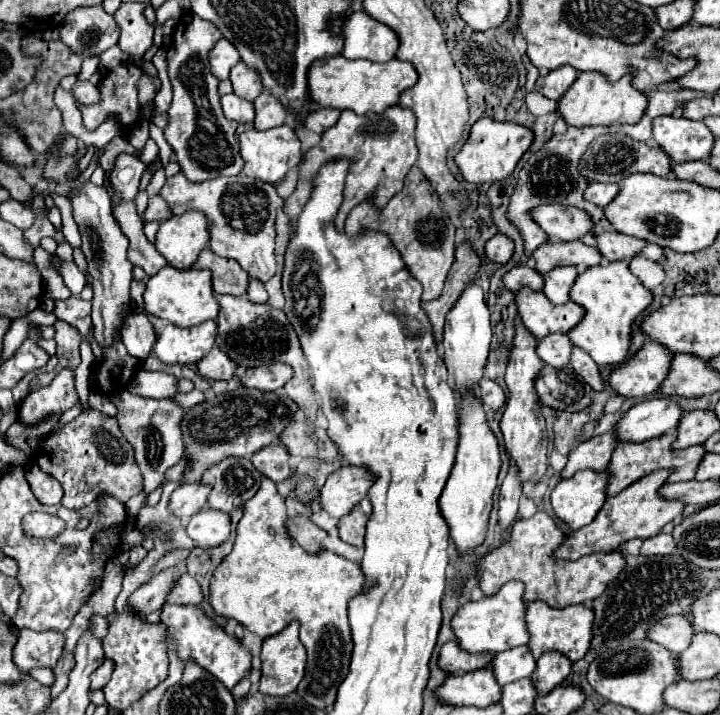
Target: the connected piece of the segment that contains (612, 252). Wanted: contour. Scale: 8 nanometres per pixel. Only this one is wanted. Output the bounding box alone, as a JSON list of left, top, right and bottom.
[597,232,647,262]

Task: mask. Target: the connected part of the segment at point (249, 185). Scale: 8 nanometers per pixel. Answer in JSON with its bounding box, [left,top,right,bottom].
[159,172,283,282]

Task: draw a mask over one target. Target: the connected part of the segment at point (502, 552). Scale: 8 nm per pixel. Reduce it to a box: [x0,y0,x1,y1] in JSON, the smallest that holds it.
[479,512,627,608]

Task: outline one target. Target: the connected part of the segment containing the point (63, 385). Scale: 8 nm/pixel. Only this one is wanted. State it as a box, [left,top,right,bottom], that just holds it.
[19,368,79,428]

